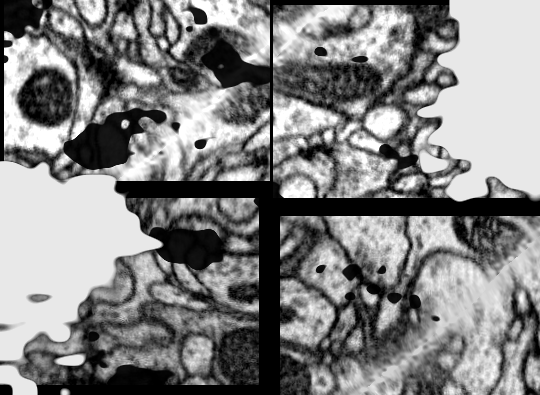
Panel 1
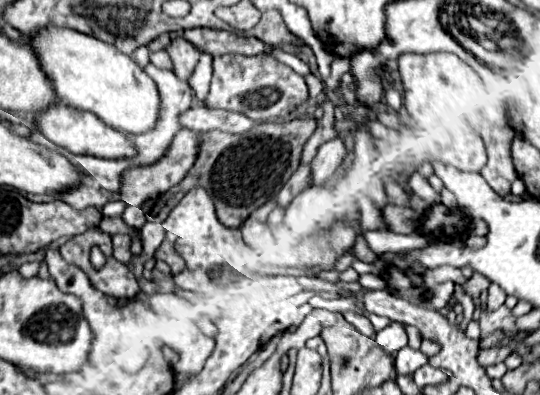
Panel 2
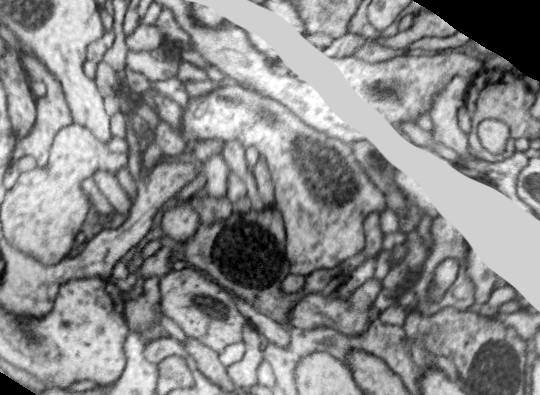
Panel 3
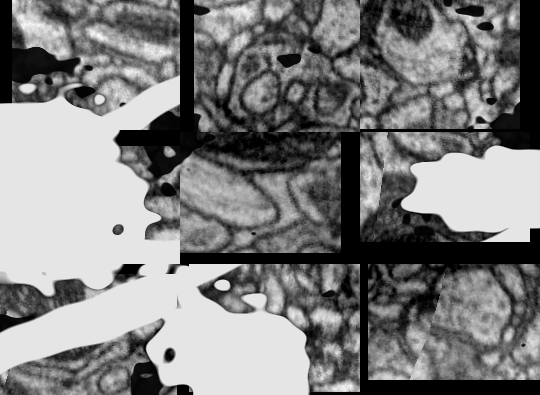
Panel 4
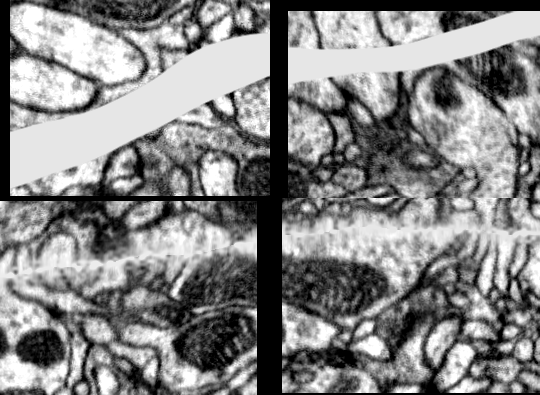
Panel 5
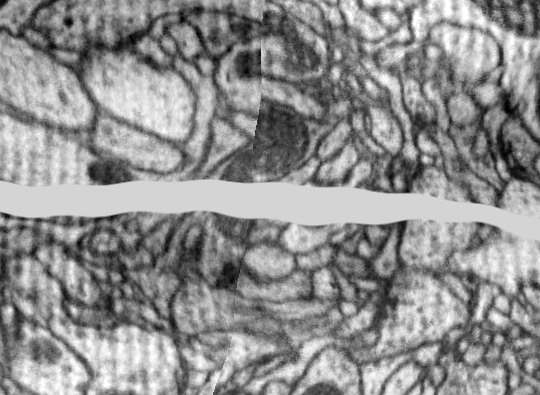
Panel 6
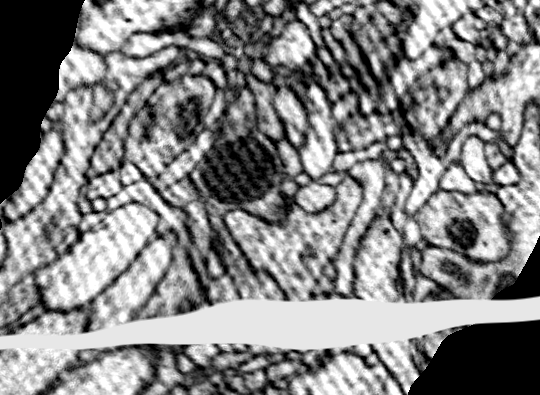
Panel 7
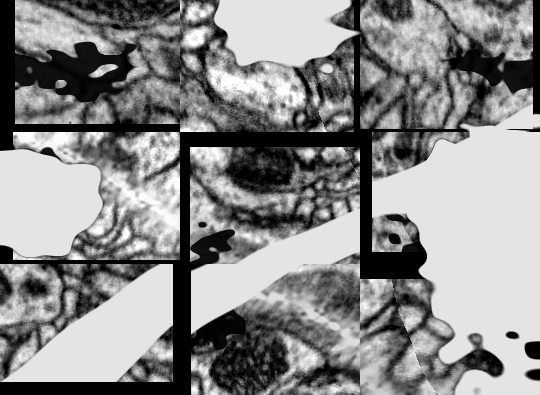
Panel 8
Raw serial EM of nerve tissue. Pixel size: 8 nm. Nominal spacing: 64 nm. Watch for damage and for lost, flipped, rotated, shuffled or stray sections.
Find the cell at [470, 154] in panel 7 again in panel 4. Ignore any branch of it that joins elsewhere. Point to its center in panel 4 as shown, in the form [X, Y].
[272, 298]

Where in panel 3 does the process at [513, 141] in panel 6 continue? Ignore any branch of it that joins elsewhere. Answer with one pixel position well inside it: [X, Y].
[11, 73]

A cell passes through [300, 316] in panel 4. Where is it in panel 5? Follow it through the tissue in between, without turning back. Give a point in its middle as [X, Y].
[477, 329]

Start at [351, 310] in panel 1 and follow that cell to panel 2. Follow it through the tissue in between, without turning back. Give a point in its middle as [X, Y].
[326, 130]

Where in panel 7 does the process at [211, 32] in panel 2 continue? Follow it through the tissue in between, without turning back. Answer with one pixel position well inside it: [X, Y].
[110, 154]

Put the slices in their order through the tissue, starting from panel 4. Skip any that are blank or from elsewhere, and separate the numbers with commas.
4, 8, 5, 1, 3, 2, 7, 6

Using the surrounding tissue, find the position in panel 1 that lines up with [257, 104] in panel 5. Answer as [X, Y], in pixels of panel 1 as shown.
[232, 283]

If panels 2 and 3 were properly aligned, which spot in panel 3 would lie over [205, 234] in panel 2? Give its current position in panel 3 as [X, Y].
[308, 218]

